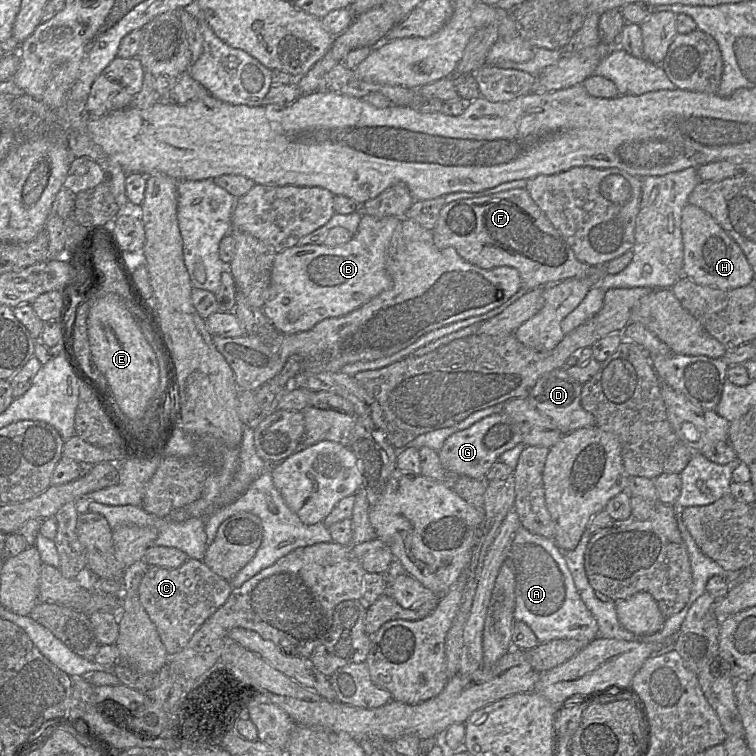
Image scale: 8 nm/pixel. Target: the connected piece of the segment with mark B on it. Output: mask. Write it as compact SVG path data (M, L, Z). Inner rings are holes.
M362 215L351 240L343 245L293 246L276 254L269 296L262 310L280 334L296 334L319 322L343 316L363 306L391 287L386 258L393 232L401 219Z

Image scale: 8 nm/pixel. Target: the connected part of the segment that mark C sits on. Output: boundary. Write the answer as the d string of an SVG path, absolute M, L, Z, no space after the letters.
M192 558L177 568L150 566L138 586L140 602L154 623L168 655L180 652L188 644L199 626L225 603L231 591L229 581L214 573L203 560Z

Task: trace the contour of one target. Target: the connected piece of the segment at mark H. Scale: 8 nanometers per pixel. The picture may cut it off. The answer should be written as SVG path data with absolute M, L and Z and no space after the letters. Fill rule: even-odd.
M687 203L682 210L683 277L695 283L718 289L747 286L755 279L754 272L738 244L701 208Z

